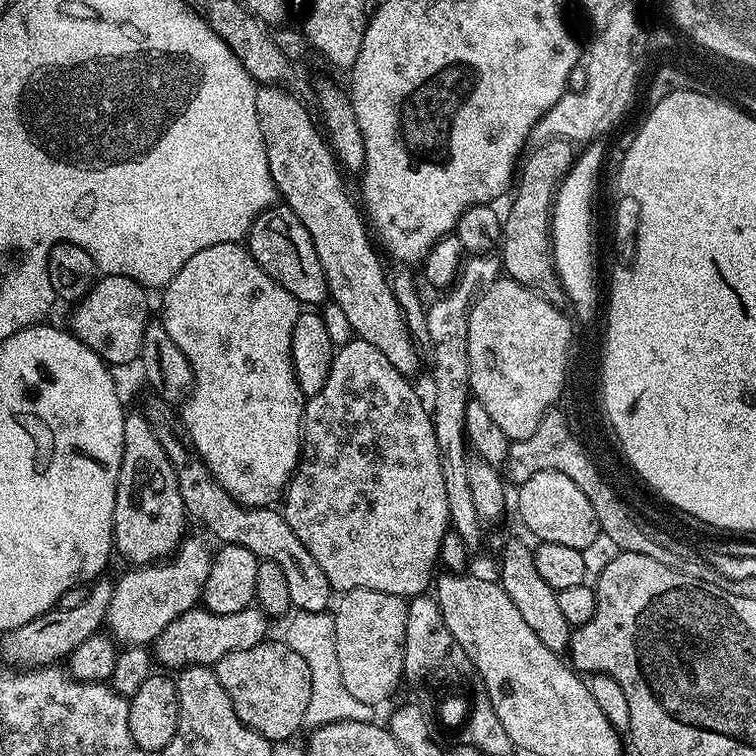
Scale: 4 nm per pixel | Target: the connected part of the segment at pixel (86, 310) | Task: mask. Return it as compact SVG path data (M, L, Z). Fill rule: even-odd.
M101 275L84 299L75 305L70 330L90 350L94 350L109 366L135 365L144 345L146 326L150 319L148 296L144 285L134 278Z

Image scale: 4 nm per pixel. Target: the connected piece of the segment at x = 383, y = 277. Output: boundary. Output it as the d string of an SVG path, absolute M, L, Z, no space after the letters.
M257 87L254 106L260 115L266 158L279 199L292 208L302 226L306 226L326 274L331 303L346 314L346 322L359 339L386 354L394 370L403 376L415 377L420 368L418 345L406 326L398 298L394 298L389 273L384 273L376 257L377 245L370 235L369 225L340 177L342 168L325 133L318 124L316 129L307 106L287 87Z

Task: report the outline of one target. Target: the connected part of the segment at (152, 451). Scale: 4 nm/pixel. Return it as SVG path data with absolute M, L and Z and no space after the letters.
M129 411L124 418L124 453L118 474L118 486L114 498L114 522L112 538L114 548L132 566L164 562L180 547L185 539L186 513L182 493L178 490L178 478L158 434L150 426L143 411Z

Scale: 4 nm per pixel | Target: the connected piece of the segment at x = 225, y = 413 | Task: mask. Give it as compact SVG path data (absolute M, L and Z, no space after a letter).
M222 242L218 246L206 246L206 250L198 250L178 274L163 289L164 313L162 319L166 326L166 334L178 342L178 350L186 354L186 358L192 367L192 391L189 392L187 400L182 404L182 419L198 454L202 454L202 462L212 471L212 477L223 486L245 508L267 508L275 505L283 497L288 481L292 479L292 473L296 470L296 465L300 463L300 453L302 451L302 429L304 427L304 405L306 398L296 381L294 366L292 365L292 355L290 354L290 338L294 334L294 322L298 322L302 311L301 305L296 303L295 298L287 292L278 281L248 253L247 247L243 243Z

